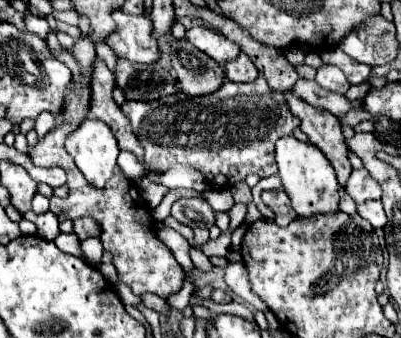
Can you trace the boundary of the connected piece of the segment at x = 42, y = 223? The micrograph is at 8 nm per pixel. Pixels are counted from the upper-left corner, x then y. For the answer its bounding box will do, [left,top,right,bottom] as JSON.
[22,211,60,241]

